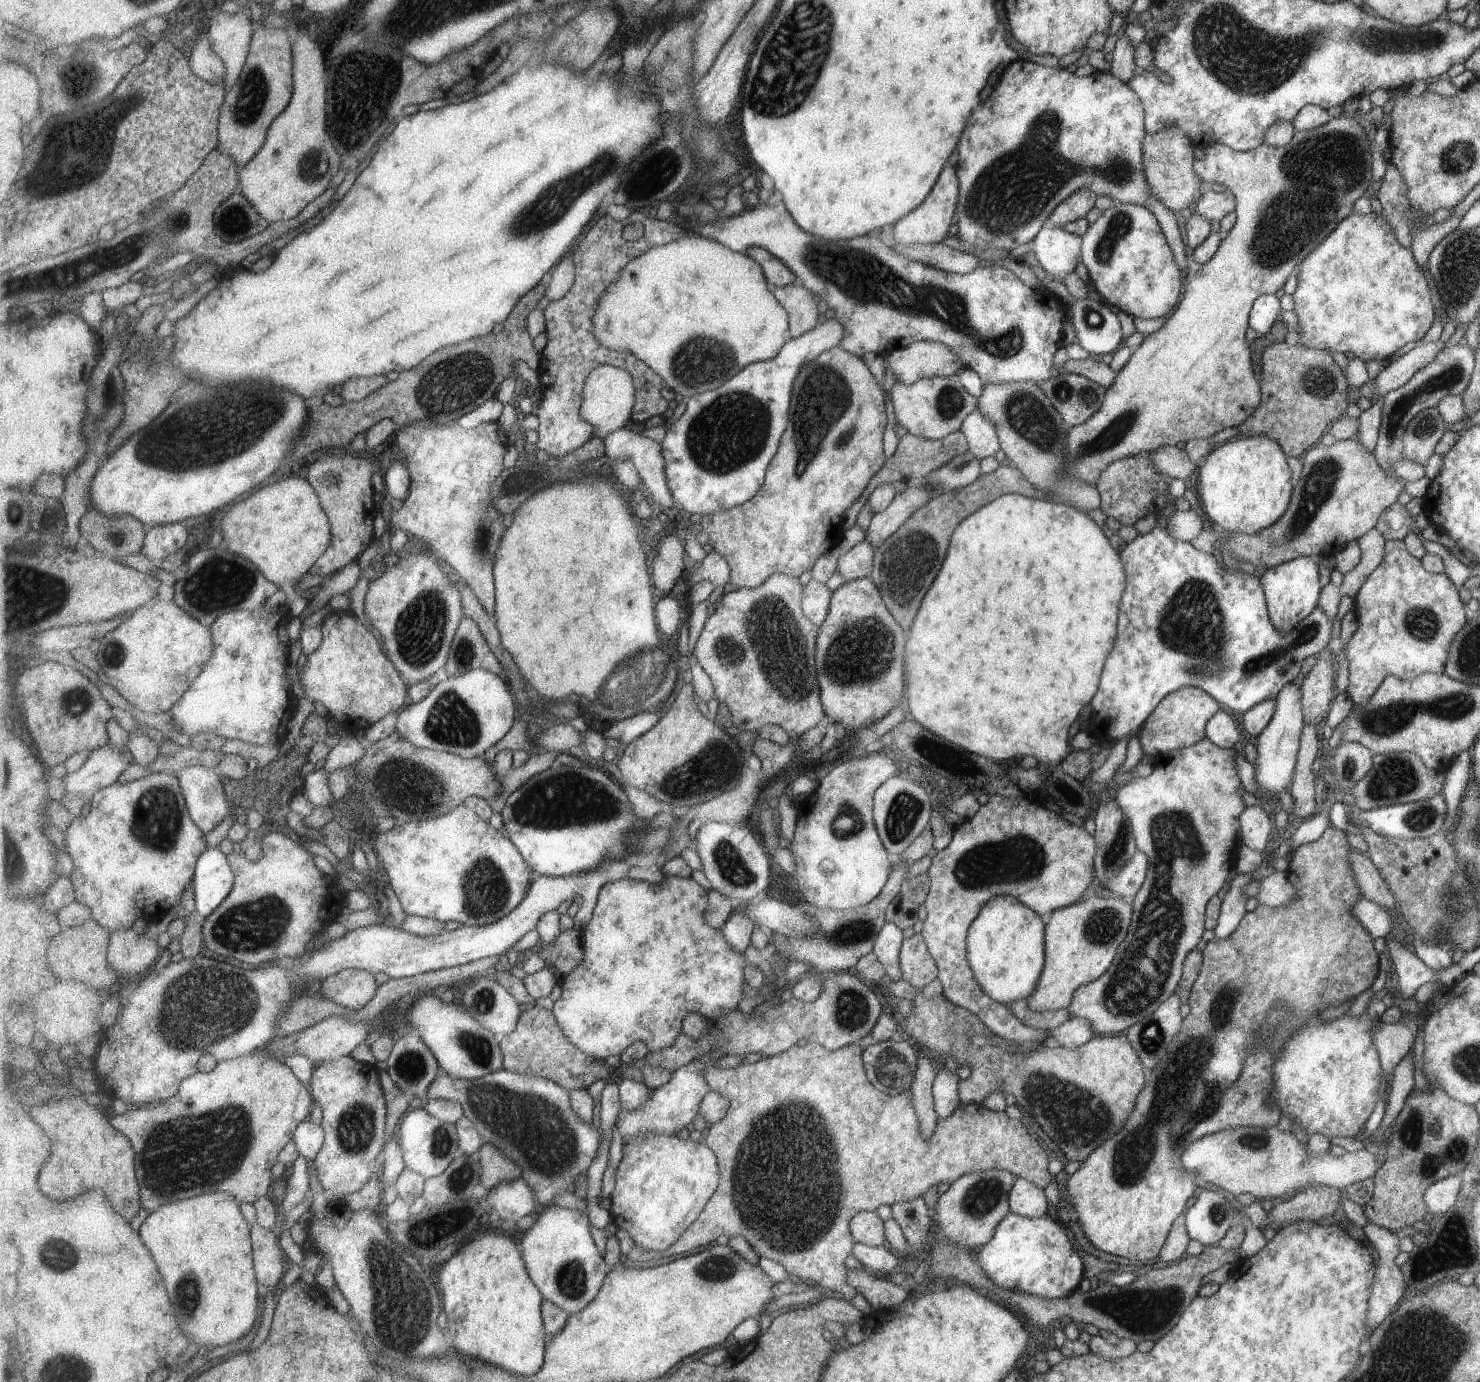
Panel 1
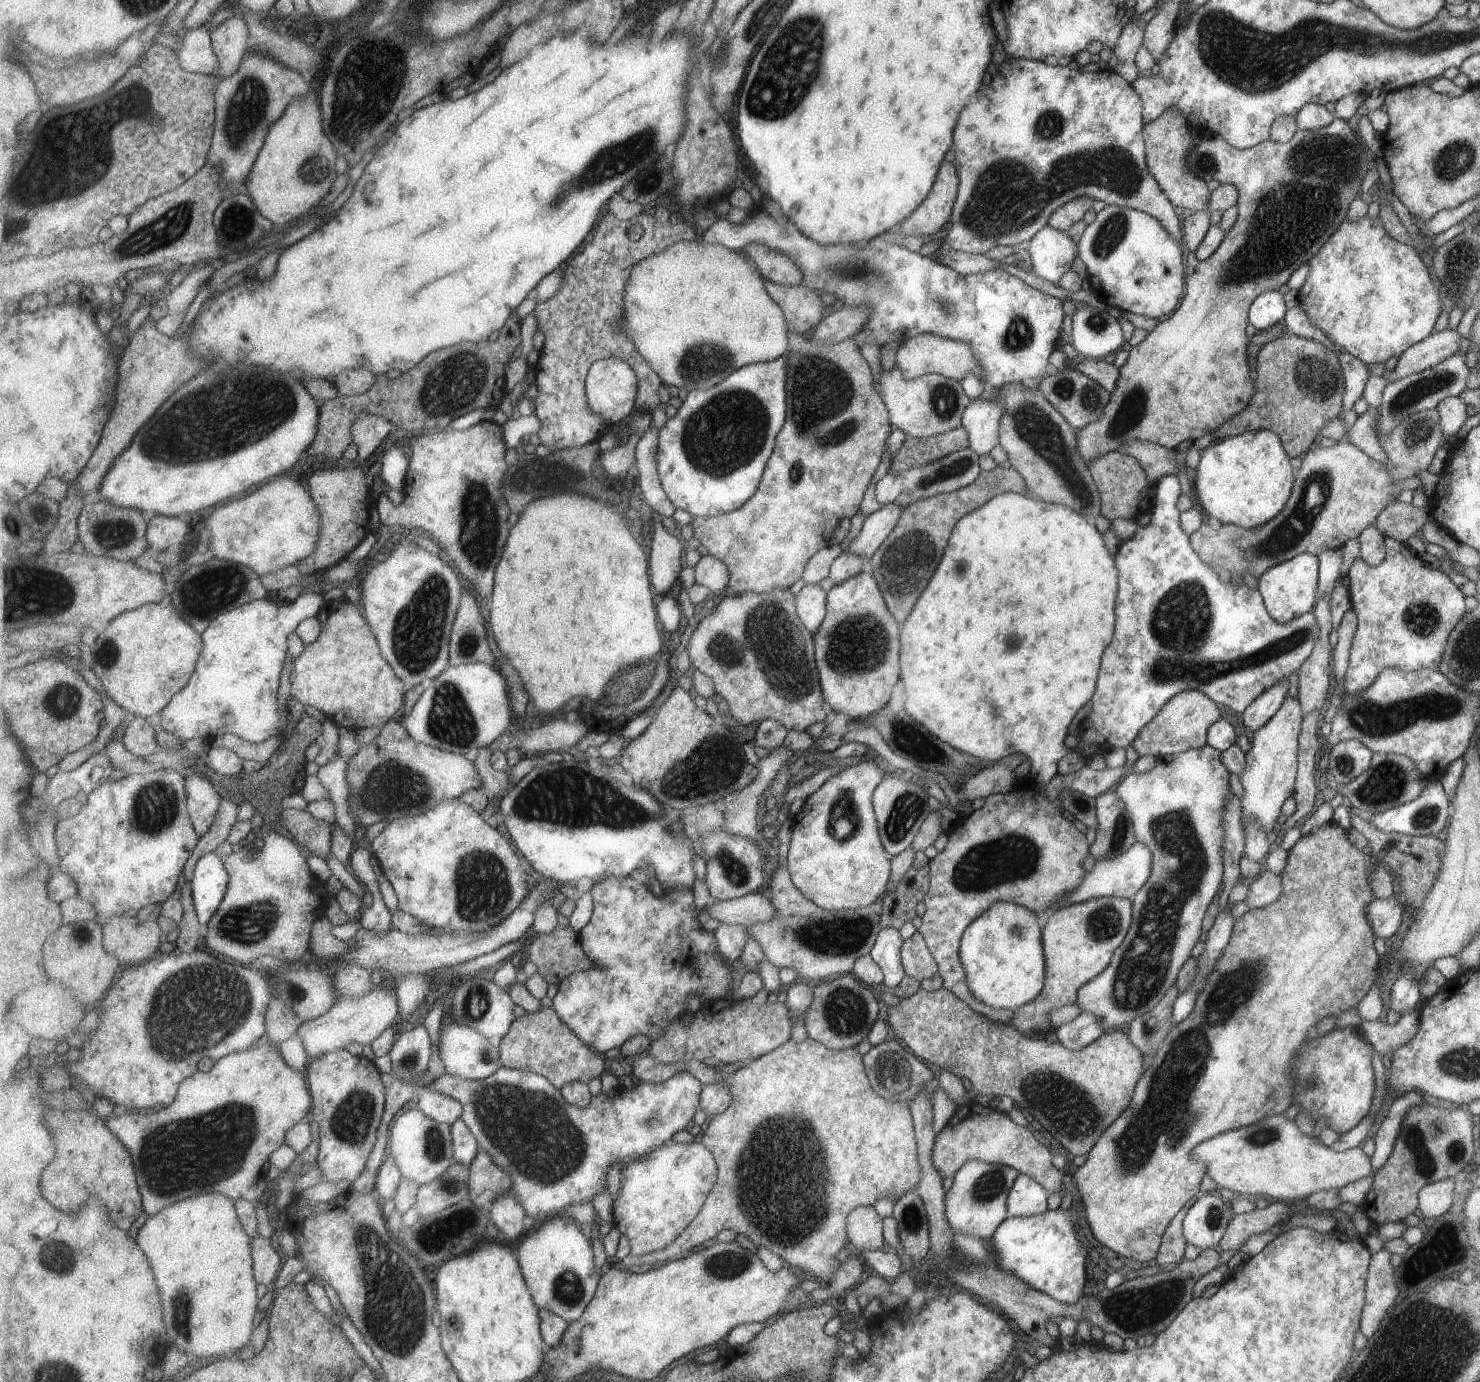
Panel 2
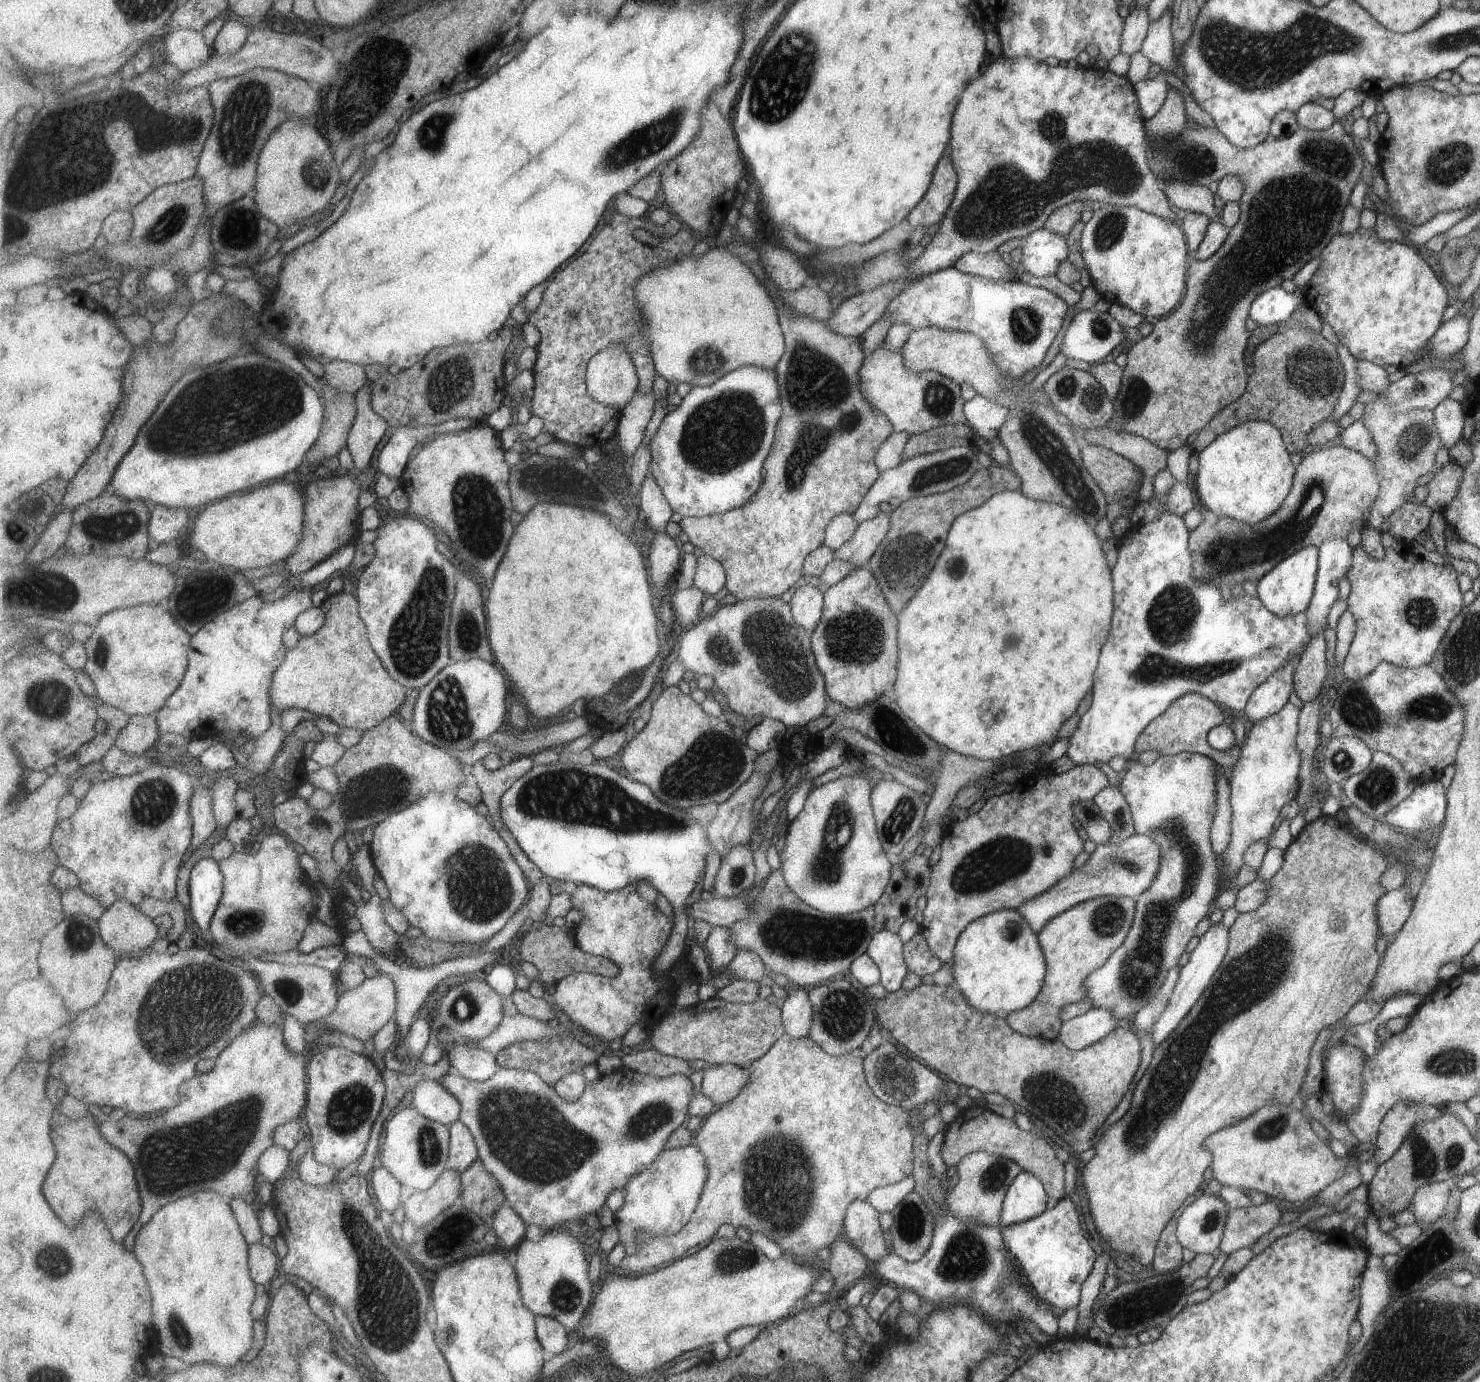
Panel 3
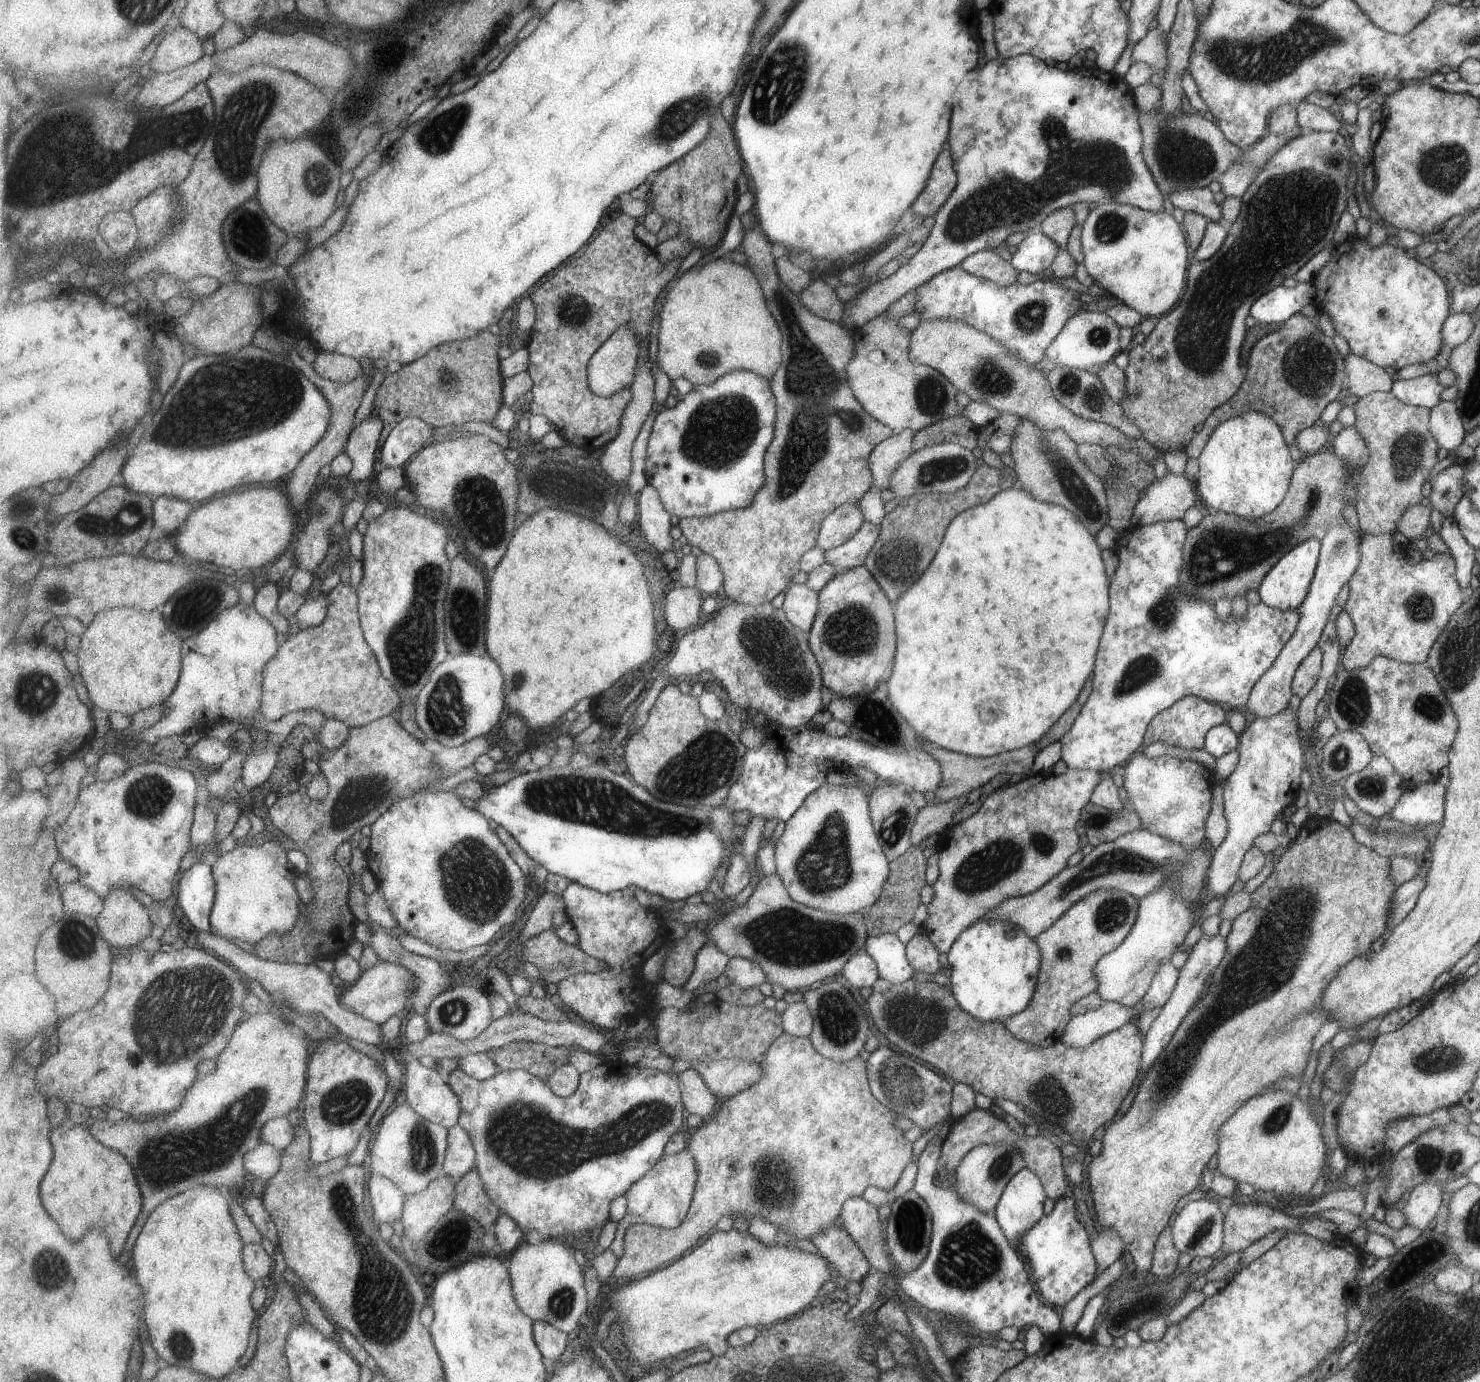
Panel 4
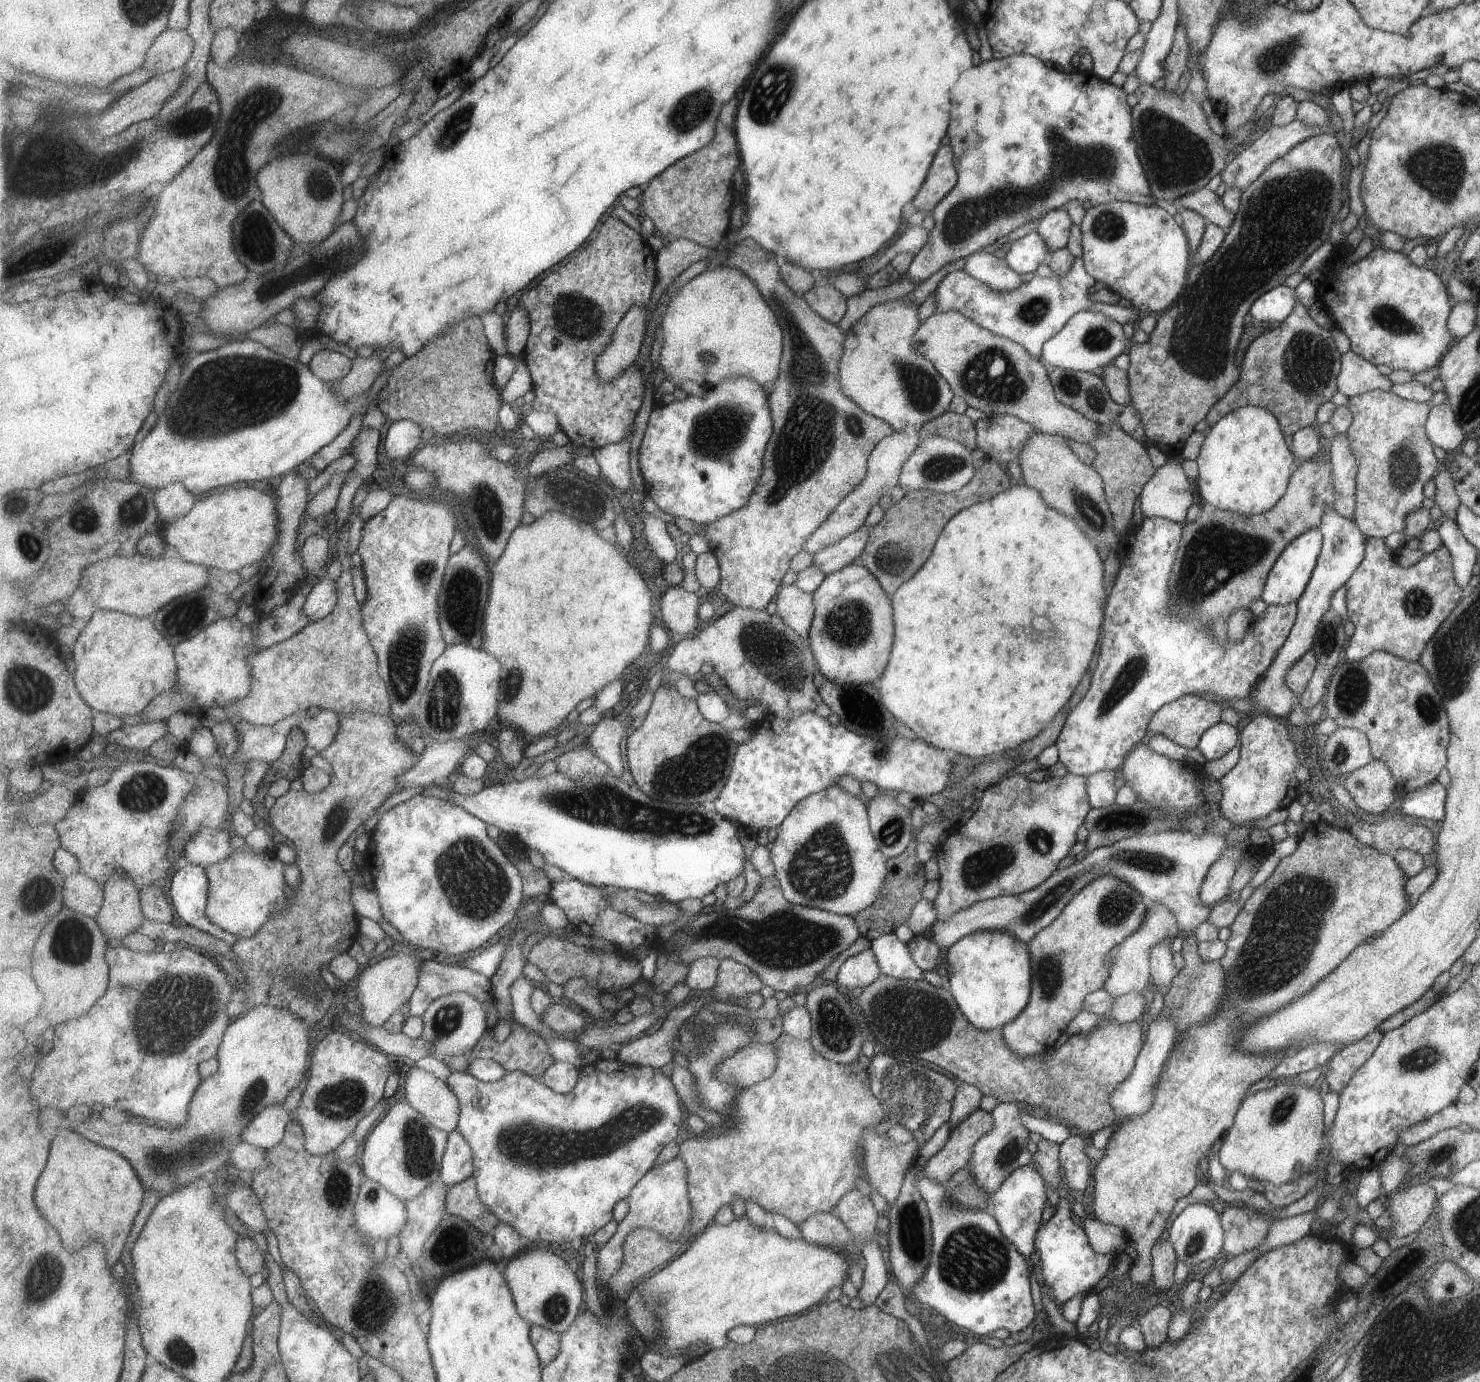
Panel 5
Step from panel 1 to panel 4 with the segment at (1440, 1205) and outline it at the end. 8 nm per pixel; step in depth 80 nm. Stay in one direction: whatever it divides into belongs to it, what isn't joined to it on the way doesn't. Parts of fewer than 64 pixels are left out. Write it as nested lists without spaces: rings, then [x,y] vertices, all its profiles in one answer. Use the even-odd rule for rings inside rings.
[[[1419,1183],[1398,1203],[1397,1208],[1405,1216],[1405,1225],[1423,1230],[1436,1216],[1441,1202],[1442,1183]]]

